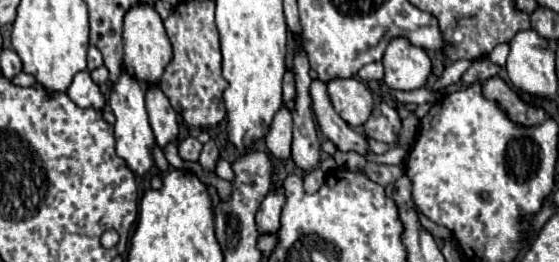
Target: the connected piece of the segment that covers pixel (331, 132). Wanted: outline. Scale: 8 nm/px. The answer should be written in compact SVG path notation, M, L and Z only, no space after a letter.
M313 81L311 85L311 99L313 99L313 111L317 115L319 127L323 131L323 135L327 135L339 151L355 151L359 155L367 155L371 153L369 149L369 141L365 135L357 133L355 129L351 129L333 109L329 95L327 95L327 85L321 81Z

